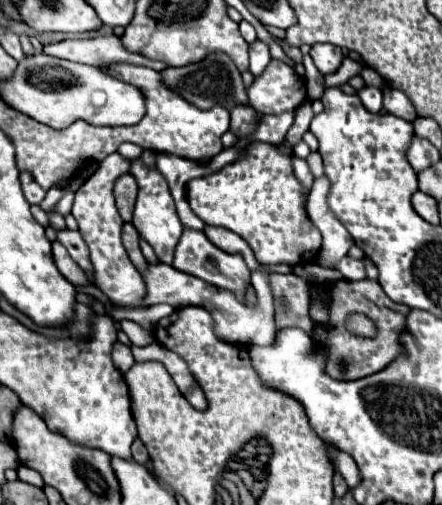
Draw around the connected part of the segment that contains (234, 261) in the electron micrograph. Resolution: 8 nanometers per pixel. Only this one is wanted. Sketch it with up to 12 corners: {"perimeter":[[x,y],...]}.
{"perimeter":[[184,228],[172,266],[242,300],[250,270],[240,254]]}

